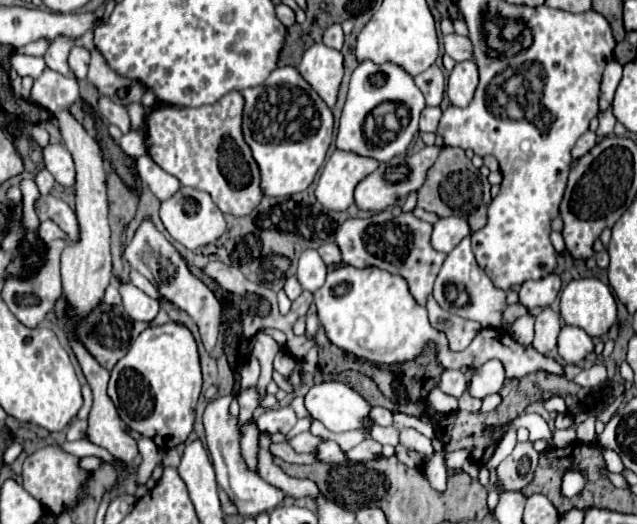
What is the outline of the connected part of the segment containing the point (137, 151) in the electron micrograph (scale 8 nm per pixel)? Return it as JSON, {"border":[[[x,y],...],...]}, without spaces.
{"border":[[[128,131],[122,135],[122,139],[118,141],[118,145],[122,147],[122,151],[130,157],[140,157],[146,153],[146,145],[144,145],[144,135],[140,131]]]}

